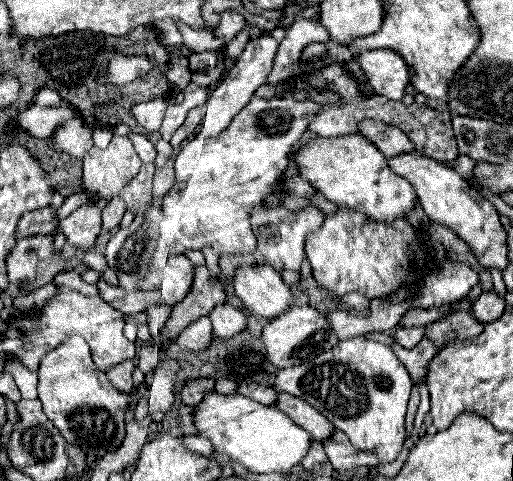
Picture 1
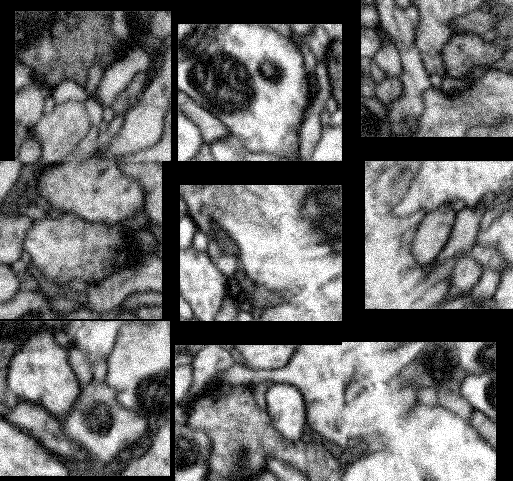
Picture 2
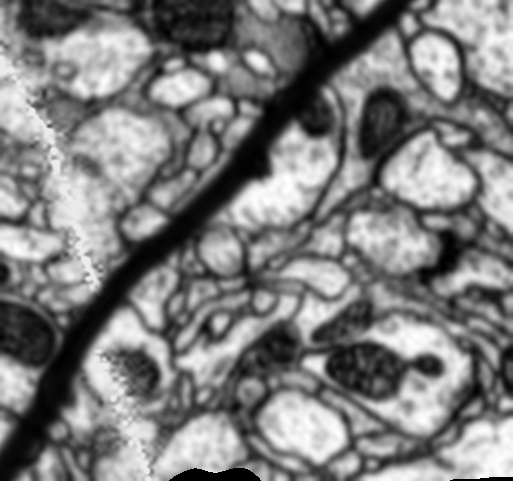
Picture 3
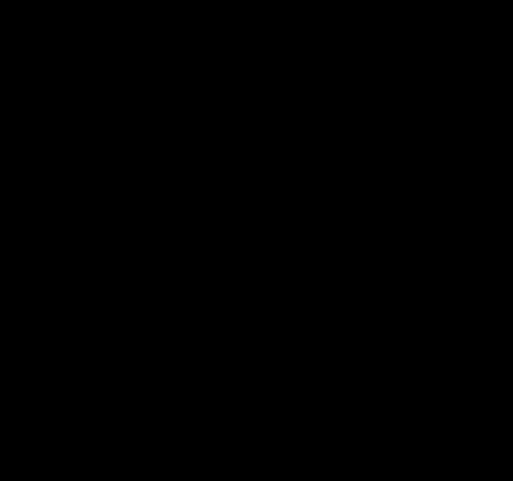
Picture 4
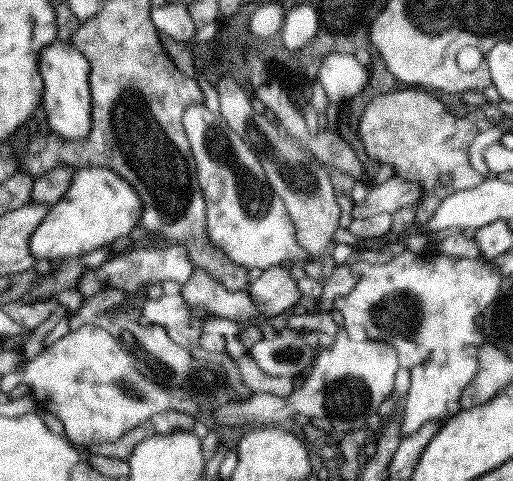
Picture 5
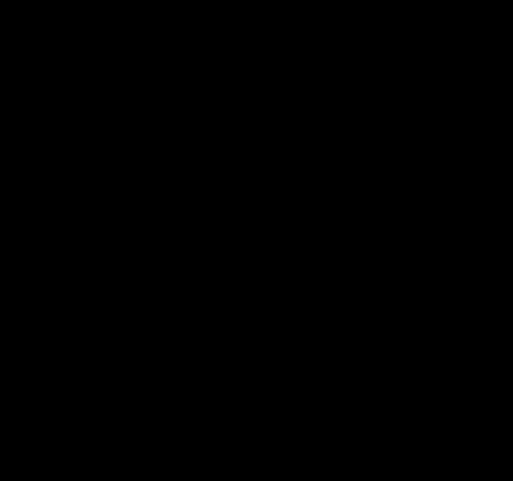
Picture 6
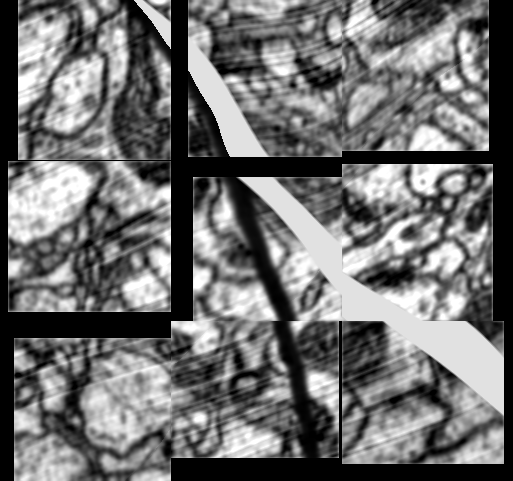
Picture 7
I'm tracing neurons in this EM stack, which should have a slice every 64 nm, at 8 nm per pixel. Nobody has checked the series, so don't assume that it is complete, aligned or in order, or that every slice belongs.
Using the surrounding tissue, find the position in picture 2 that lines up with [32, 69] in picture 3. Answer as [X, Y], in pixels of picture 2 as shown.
[225, 256]

